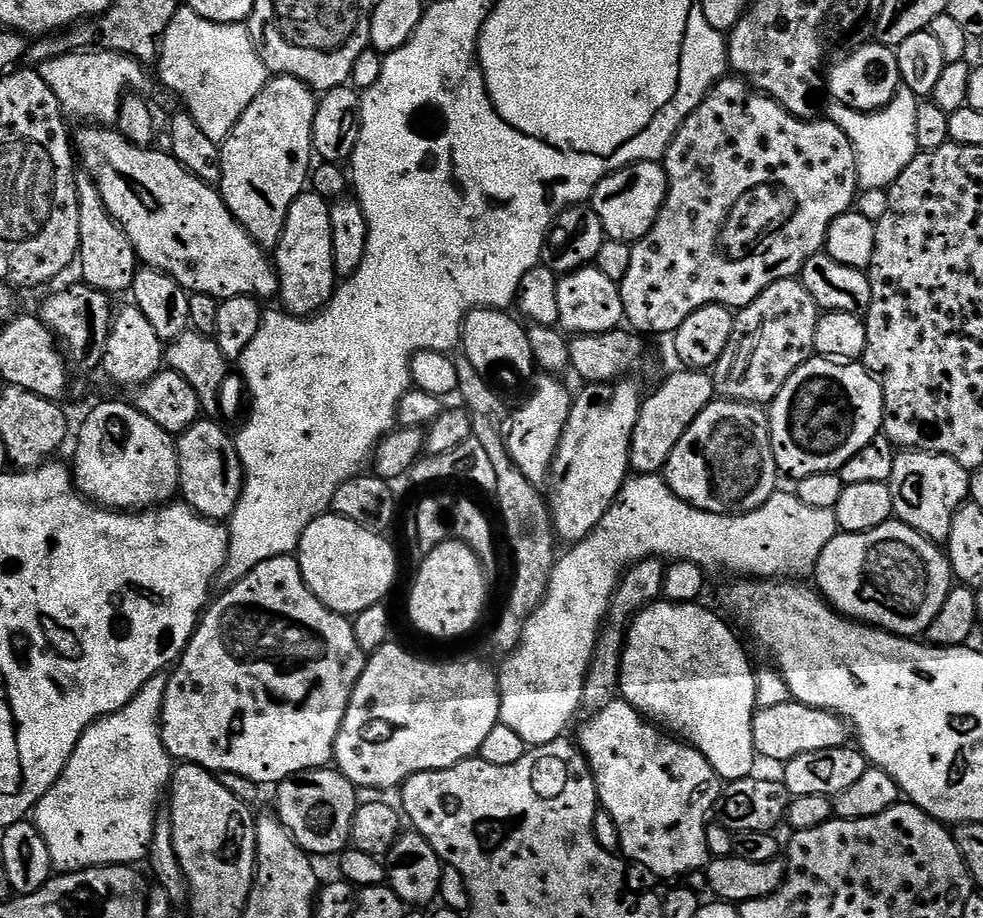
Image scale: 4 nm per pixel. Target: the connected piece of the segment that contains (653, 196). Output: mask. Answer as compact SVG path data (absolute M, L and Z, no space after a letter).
M639 160L637 164L627 164L624 168L618 169L617 172L612 172L606 178L602 178L602 182L598 182L598 186L592 192L590 206L596 211L598 218L602 218L602 226L607 239L621 240L627 244L632 244L652 229L662 206L666 202L667 193L668 175L664 173L663 163L654 160Z

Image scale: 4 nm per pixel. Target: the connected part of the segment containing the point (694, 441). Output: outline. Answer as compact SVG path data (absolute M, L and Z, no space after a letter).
M713 399L712 403L694 418L690 430L682 434L682 442L674 446L668 465L662 473L664 481L690 506L710 514L738 516L762 506L778 491L778 473L774 462L772 439L768 429L767 411L759 404L743 404L740 400Z

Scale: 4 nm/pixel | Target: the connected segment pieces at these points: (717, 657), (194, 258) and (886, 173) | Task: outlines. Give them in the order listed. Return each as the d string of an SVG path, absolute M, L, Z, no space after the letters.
M661 599L657 603L648 605L647 608L643 608L641 612L636 613L632 617L632 622L628 625L624 637L618 692L623 700L630 707L635 708L641 716L655 722L661 729L675 734L679 739L697 748L706 758L706 762L710 762L710 766L714 766L714 770L720 775L721 781L747 780L755 773L752 771L755 770L756 763L758 763L756 747L754 746L754 730L752 729L752 720L758 711L756 707L757 669L755 667L752 668L751 662L748 661L748 652L740 645L740 640L736 637L735 630L718 613L711 612L710 609L703 608L702 605L703 603L700 602L695 604L673 604L671 600Z
M84 126L74 136L74 152L82 168L84 163L83 171L96 183L106 210L122 226L126 238L130 238L137 261L170 274L188 293L213 296L217 302L239 296L275 297L280 291L280 278L269 253L232 217L213 185L194 178L171 154L158 149L134 146L112 126Z
M901 86L894 99L876 112L859 112L835 102L827 105L827 119L834 121L854 146L856 178L861 189L891 188L892 183L902 174L902 170L906 170L906 166L910 166L910 162L918 154L914 138L917 103L918 97L910 89Z

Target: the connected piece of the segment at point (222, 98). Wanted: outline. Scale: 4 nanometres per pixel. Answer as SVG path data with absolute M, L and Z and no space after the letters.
M199 18L189 21L188 25L173 22L159 42L160 80L184 99L183 107L202 126L202 134L222 142L234 130L246 106L258 98L270 73L244 24L219 24Z

